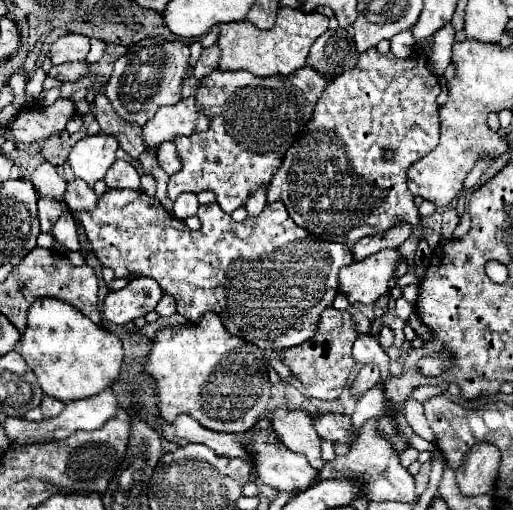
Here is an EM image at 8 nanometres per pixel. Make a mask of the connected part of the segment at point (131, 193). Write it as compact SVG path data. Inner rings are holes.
M107 189L97 207L79 213L79 219L93 253L105 267L115 271L115 277L127 277L127 273L153 277L165 293L175 297L177 313L193 321L213 311L221 317L229 333L261 349L285 349L311 339L323 309L331 307L337 295L339 269L353 261L349 245L311 237L311 233L295 225L285 205L279 201L269 203L259 217L247 217L243 223L235 223L231 215L219 209L219 203L201 205L201 229L191 231L181 219L167 213L157 197L149 197L137 189Z

